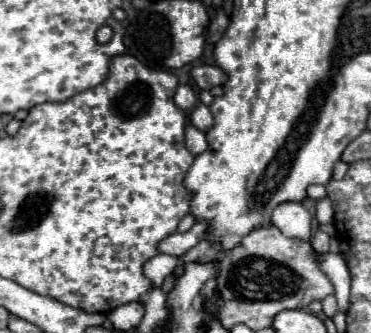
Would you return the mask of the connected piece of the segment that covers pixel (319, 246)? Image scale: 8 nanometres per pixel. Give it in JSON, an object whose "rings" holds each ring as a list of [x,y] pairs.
{"rings":[[[318,230],[314,236],[312,236],[312,248],[318,252],[318,254],[326,254],[328,252],[328,246],[330,246],[330,236],[322,230]]]}

